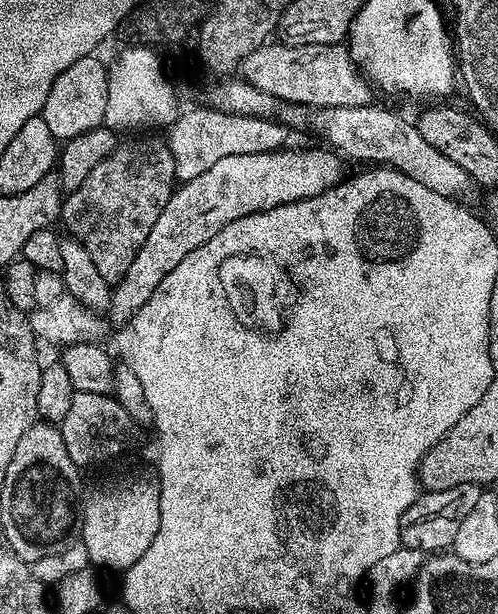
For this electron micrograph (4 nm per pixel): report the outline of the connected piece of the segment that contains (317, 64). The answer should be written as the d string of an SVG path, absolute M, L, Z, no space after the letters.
M270 41L260 46L239 64L241 78L261 92L288 103L306 107L365 107L373 99L373 88L342 43L332 45L284 46Z

